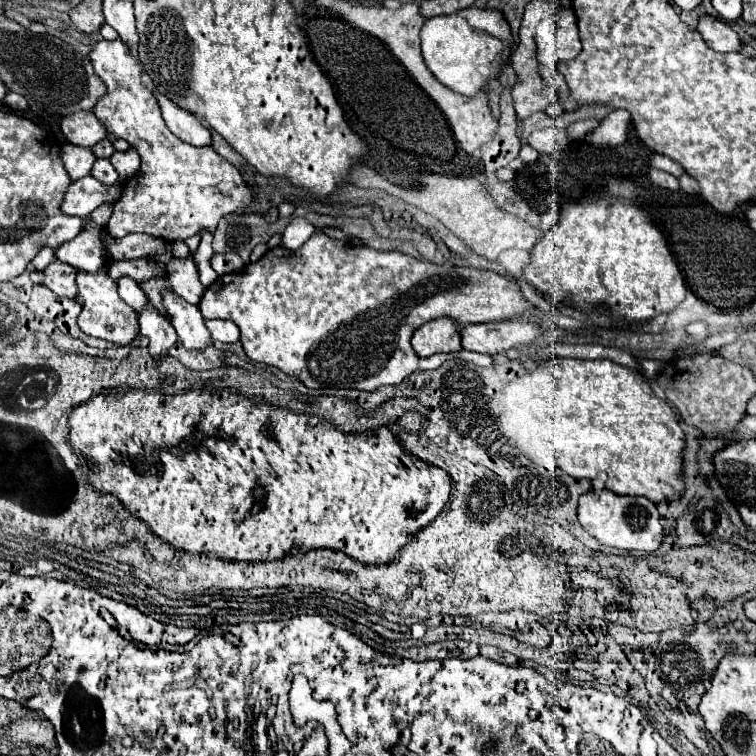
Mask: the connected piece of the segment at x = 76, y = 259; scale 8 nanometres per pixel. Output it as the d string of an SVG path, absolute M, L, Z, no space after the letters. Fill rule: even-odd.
M86 219L86 227L78 237L62 243L54 253L58 261L84 271L98 271L106 263L100 227L92 219Z

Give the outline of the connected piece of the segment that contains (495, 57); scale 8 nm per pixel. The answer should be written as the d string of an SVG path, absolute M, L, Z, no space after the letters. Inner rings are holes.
M462 9L452 15L432 17L420 31L422 57L430 73L452 91L474 97L478 91L488 87L490 79L496 79L502 65L510 61L512 35L510 27L500 11L492 9Z

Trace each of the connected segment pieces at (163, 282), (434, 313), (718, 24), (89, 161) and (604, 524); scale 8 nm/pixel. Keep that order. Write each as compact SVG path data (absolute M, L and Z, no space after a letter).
M162 277L162 279L148 279L148 281L140 283L140 287L142 287L142 291L146 293L148 303L154 305L160 315L168 317L168 315L166 315L166 309L162 307L162 291L172 291L168 279L166 279L166 277Z
M318 231L314 233L300 249L290 251L284 245L278 245L274 249L268 249L266 255L262 259L258 259L256 263L250 263L248 267L244 267L238 273L228 273L218 277L204 293L202 301L200 301L200 311L204 315L204 319L232 319L238 327L240 327L240 343L244 347L244 353L248 355L248 359L256 361L256 363L266 363L272 367L278 367L280 371L284 371L286 375L294 375L298 377L304 385L314 387L314 389L324 389L324 387L338 387L338 389L362 389L362 391L376 391L382 385L398 385L400 381L404 381L408 375L412 375L414 371L422 371L422 369L436 369L438 365L452 359L460 359L460 361L472 362L478 366L491 366L493 359L490 355L478 352L467 351L465 349L452 354L436 354L428 358L418 357L414 353L414 349L410 347L410 339L420 325L438 319L438 317L450 317L458 324L467 325L470 323L488 323L490 319L512 320L516 315L520 315L522 311L530 309L532 303L528 299L524 299L520 285L516 281L508 281L498 273L492 271L478 271L478 269L468 269L468 267L446 267L446 265L434 265L398 251L392 253L382 253L370 247L360 247L360 245L350 245L346 241L338 241L338 239L330 239L326 233Z
M702 17L698 23L698 33L718 53L734 53L742 47L740 35L730 25L714 17Z
M64 143L60 147L60 155L62 155L62 163L66 165L66 171L68 171L72 181L90 175L90 169L92 169L92 165L96 161L92 149L70 145L70 143Z
M592 489L580 497L578 521L600 543L616 547L616 549L654 553L662 545L662 539L664 539L660 515L654 503L642 497L620 497L606 489L600 489L600 491Z

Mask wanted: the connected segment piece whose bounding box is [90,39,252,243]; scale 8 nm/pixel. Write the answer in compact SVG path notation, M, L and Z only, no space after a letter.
M122 39L100 41L94 45L90 59L108 87L108 93L94 107L94 115L110 135L128 141L142 159L138 173L122 183L122 195L114 203L114 213L106 225L110 237L146 233L174 243L204 229L212 233L224 215L252 203L252 191L234 165L214 153L212 147L192 147L172 135L162 119L158 99L142 85L140 61L130 55L130 47Z

